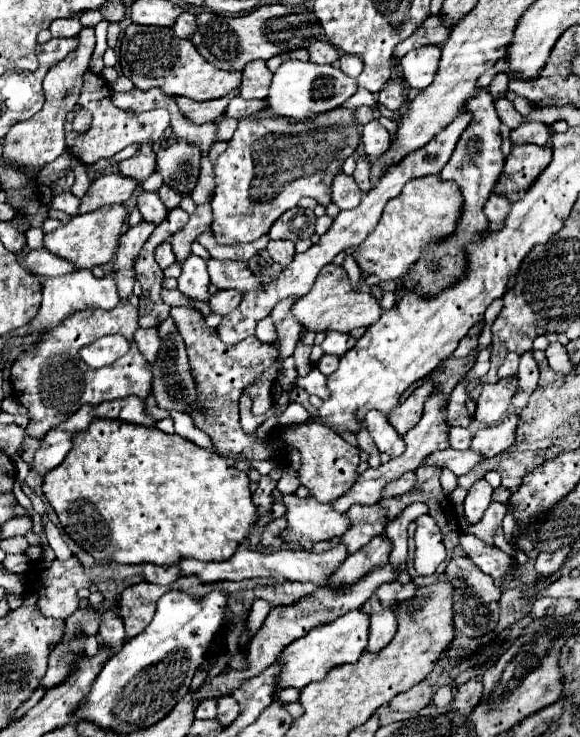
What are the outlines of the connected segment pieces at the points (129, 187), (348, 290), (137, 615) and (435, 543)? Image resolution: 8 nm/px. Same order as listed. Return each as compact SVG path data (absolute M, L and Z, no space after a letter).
M106 173L92 181L90 189L82 197L80 203L80 213L94 211L102 205L114 205L114 203L124 203L130 199L130 195L136 191L140 183L136 179L124 177L120 173Z
M330 263L320 271L310 293L300 297L298 303L292 307L292 315L296 319L300 319L308 331L318 331L318 333L320 331L324 331L324 333L344 331L344 333L350 333L352 329L370 327L370 323L376 323L382 315L382 309L380 309L378 299L374 299L374 295L354 291L350 281L348 281L346 271L340 265Z
M138 583L120 595L118 601L118 613L126 623L126 633L128 637L134 637L138 631L142 631L146 625L150 625L154 611L156 611L156 601L168 591L170 587L160 587L154 583Z
M428 514L420 515L416 519L416 553L414 553L414 567L418 575L432 575L438 565L446 559L446 549L442 543L442 531L438 529L436 521Z

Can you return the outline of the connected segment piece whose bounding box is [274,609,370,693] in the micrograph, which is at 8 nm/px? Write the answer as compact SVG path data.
M354 609L354 611L348 611L346 615L338 617L334 623L316 627L306 637L290 643L290 647L286 647L278 657L280 673L276 677L274 693L280 689L286 689L286 687L302 689L312 681L318 681L318 679L322 681L326 677L326 673L338 665L356 663L368 645L368 625L370 625L368 615L364 615L360 609Z

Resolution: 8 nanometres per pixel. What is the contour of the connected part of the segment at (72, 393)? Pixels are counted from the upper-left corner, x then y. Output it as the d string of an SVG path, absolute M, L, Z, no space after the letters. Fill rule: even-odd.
M120 301L118 307L110 311L102 309L86 309L78 311L70 317L66 317L58 327L52 327L42 343L38 345L38 351L30 351L26 359L18 359L12 367L12 391L14 399L22 403L30 411L30 425L26 429L28 435L42 439L46 431L66 415L72 415L82 405L100 405L104 401L124 399L128 395L136 395L140 399L146 399L150 395L150 365L138 351L134 343L134 331L138 329L138 309L130 301ZM120 333L128 339L130 351L116 359L116 363L110 363L100 369L88 367L78 351L94 341L98 341L104 335Z

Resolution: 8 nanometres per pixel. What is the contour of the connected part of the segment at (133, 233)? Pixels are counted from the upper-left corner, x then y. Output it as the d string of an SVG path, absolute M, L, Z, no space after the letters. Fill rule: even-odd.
M142 221L136 227L130 227L122 237L120 237L120 245L116 251L116 261L112 265L114 275L118 275L118 295L120 299L128 299L128 295L132 293L134 287L134 271L132 265L140 255L142 245L146 243L146 239L150 237L150 223Z

